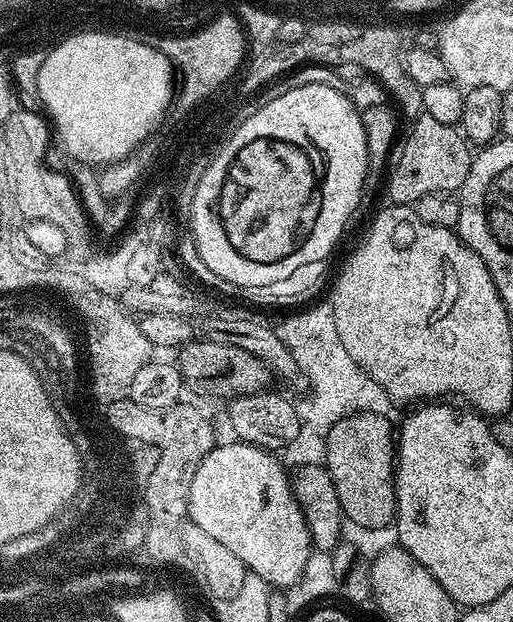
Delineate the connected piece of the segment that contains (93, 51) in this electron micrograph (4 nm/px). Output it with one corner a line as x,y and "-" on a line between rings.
99,31
79,36
79,40
71,40
71,44
63,43
63,48
47,60
46,67
41,67
37,74
37,86
38,99
43,99
48,112
46,115
49,120
51,115
59,131
59,140
67,147
68,154
83,164
108,166
126,160
140,143
151,136
150,132
162,120
164,122
172,107
177,80
173,75
172,62
165,53
133,36

